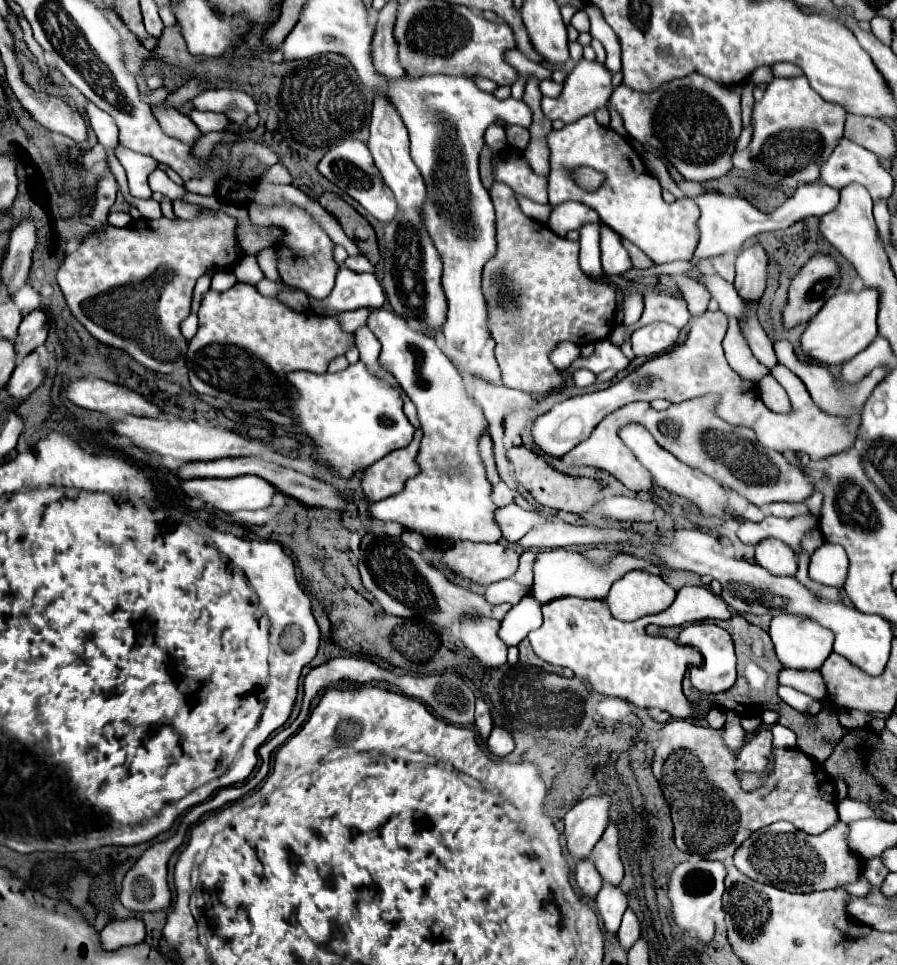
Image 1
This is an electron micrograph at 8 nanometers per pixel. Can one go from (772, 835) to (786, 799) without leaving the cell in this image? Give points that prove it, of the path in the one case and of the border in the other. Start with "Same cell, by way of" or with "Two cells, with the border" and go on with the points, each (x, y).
Two cells, with the border (733, 856), (736, 849), (748, 837), (751, 837), (753, 832), (766, 828), (775, 822), (790, 822), (799, 830), (812, 835), (822, 834), (835, 824)

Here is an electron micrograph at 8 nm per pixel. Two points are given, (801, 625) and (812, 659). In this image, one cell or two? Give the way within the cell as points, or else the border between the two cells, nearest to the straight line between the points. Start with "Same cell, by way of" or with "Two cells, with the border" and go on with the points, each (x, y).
Same cell, by way of (806, 642)

